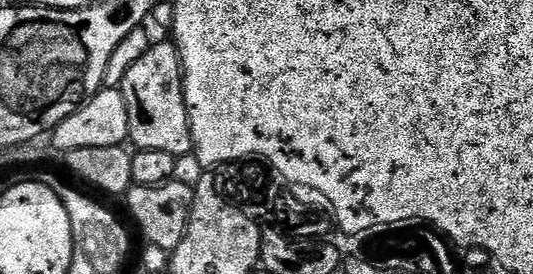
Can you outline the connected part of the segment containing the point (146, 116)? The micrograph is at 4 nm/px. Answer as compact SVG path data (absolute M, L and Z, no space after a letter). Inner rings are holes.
M151 42L148 53L128 69L120 88L124 105L128 105L129 142L139 151L156 149L173 155L194 151L194 138L182 84L182 59L173 42Z

